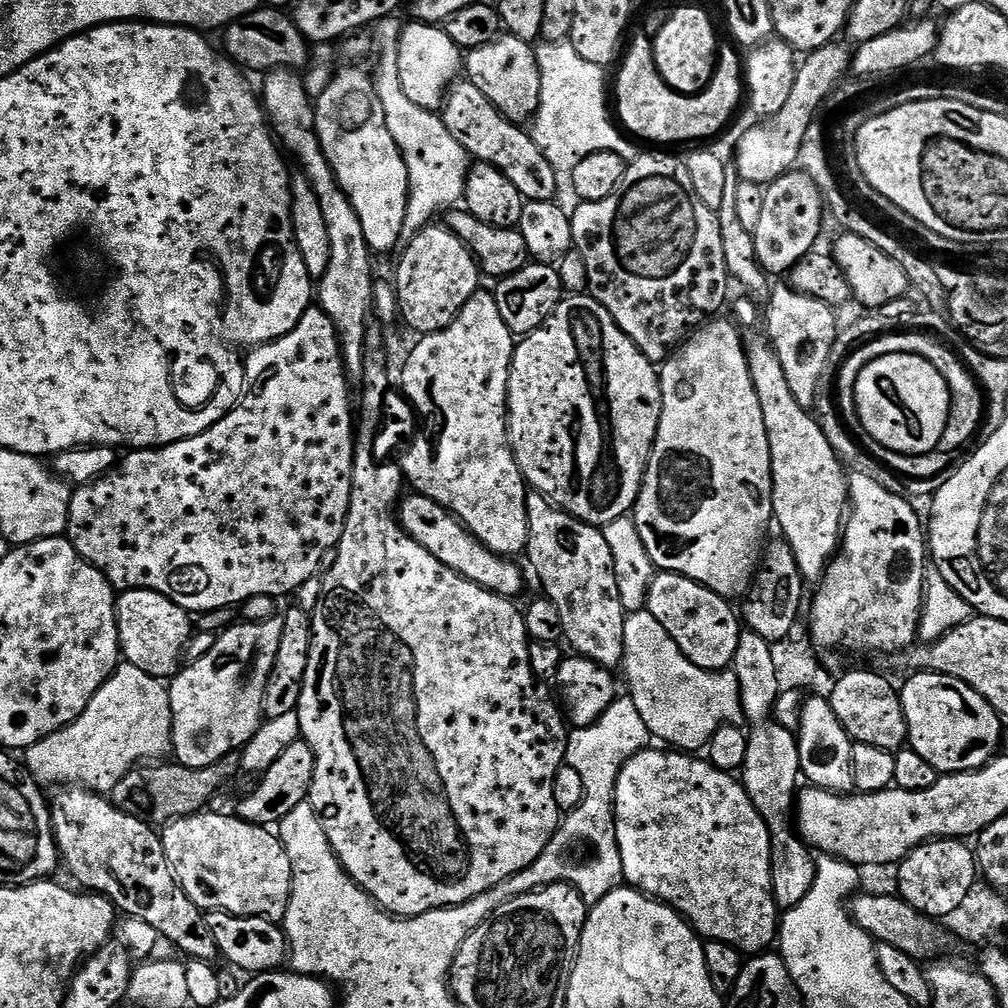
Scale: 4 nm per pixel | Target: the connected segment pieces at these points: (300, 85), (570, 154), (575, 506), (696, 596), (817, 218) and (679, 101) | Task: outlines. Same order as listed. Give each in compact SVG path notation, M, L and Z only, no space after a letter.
M276 68L263 77L264 96L262 92L262 107L266 119L274 133L275 139L286 149L287 155L296 159L299 171L310 182L314 194L318 194L318 203L322 205L322 214L326 217L326 230L330 233L330 266L326 266L326 274L318 282L318 306L334 322L336 333L340 336L340 350L344 358L344 367L352 378L364 375L364 343L370 327L370 317L374 312L372 303L372 259L373 253L366 242L366 234L362 234L362 222L358 222L358 214L354 214L354 206L350 206L350 198L338 186L334 178L334 170L328 165L326 154L322 150L322 142L316 133L316 109L310 103L309 96L304 89L304 77L299 71L291 68Z
M570 42L541 43L536 48L536 65L540 71L542 90L540 105L536 107L531 121L530 135L557 173L571 174L584 158L595 152L613 152L625 162L636 159L638 149L631 144L633 141L617 127L614 120L612 125L608 117L610 96L604 93L605 69L594 66L594 62L586 62L586 58L582 58Z
M568 294L560 301L554 314L542 322L538 330L523 337L512 353L512 369L508 379L508 442L516 456L516 464L525 481L540 495L551 500L563 512L569 512L587 524L603 526L614 522L619 516L629 515L636 507L640 487L644 484L644 472L658 434L662 418L662 390L657 365L640 353L640 348L614 322L614 318L591 294Z
M657 571L648 588L646 611L654 614L662 622L662 630L674 638L678 650L694 666L707 672L722 672L731 669L734 650L738 650L738 640L742 631L742 620L731 608L727 599L714 590L684 577L680 573Z
M807 170L784 172L774 183L764 189L762 218L758 230L752 233L756 257L769 277L776 278L791 273L792 268L803 256L809 256L817 247L816 239L824 228L826 205L818 182Z
M644 36L634 37L618 64L620 73L616 76L614 108L620 111L619 123L633 137L657 140L660 144L672 144L675 140L700 140L703 136L722 131L732 111L742 104L742 56L740 60L739 54L731 48L733 45L728 44L719 45L716 70L707 88L703 92L685 94L676 92L661 78L653 41L649 37L648 40Z

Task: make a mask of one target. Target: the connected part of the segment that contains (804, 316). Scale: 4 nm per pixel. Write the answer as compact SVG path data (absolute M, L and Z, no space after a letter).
M785 286L771 289L766 307L768 307L766 335L775 347L778 362L782 362L786 383L790 385L794 398L798 398L798 406L809 410L815 409L818 382L822 378L822 370L826 370L826 360L838 333L836 316L832 313L835 312L833 305L818 298L810 298L791 286Z

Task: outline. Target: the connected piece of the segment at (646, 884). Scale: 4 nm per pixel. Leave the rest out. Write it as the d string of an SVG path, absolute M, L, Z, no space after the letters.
M649 746L643 752L634 754L616 779L614 790L614 814L616 815L616 837L618 850L622 850L622 870L625 881L639 892L645 892L654 900L669 904L675 912L679 912L695 932L700 933L705 941L717 940L740 949L745 954L760 954L777 943L778 940L778 909L771 884L771 836L766 822L759 816L754 803L747 796L741 781L733 773L723 772L715 768L707 759L697 758L679 750L665 750L663 747Z

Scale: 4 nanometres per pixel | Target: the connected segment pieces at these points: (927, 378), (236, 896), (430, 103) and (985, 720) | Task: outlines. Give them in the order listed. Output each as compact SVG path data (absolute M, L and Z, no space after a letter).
M886 354L870 362L856 378L856 416L864 427L863 435L891 452L921 456L937 451L951 405L946 378L926 358L914 354Z
M212 811L195 812L193 816L187 816L181 820L171 820L169 824L163 825L162 839L164 841L164 853L168 859L168 865L171 866L172 872L176 875L176 881L180 883L180 889L200 909L207 910L208 912L229 912L235 916L265 916L267 920L283 921L286 910L288 909L288 903L292 897L292 863L290 862L290 854L286 854L284 844L280 840L279 835L267 827L246 822L240 819L239 815L223 816L220 812Z
M413 22L404 24L399 33L400 49L398 50L398 71L401 74L402 88L415 105L426 109L436 110L444 103L448 89L457 83L462 76L462 50L449 36L444 33L443 27L435 23Z
M920 670L912 674L912 677L905 682L904 688L899 689L899 693L906 714L908 744L915 752L922 754L922 758L926 758L926 762L930 762L930 766L934 766L936 772L941 774L973 772L996 759L1001 751L1000 724L1002 724L1002 718L990 706L990 702L986 702L986 698L982 698L978 690L966 686L966 682L941 672Z

